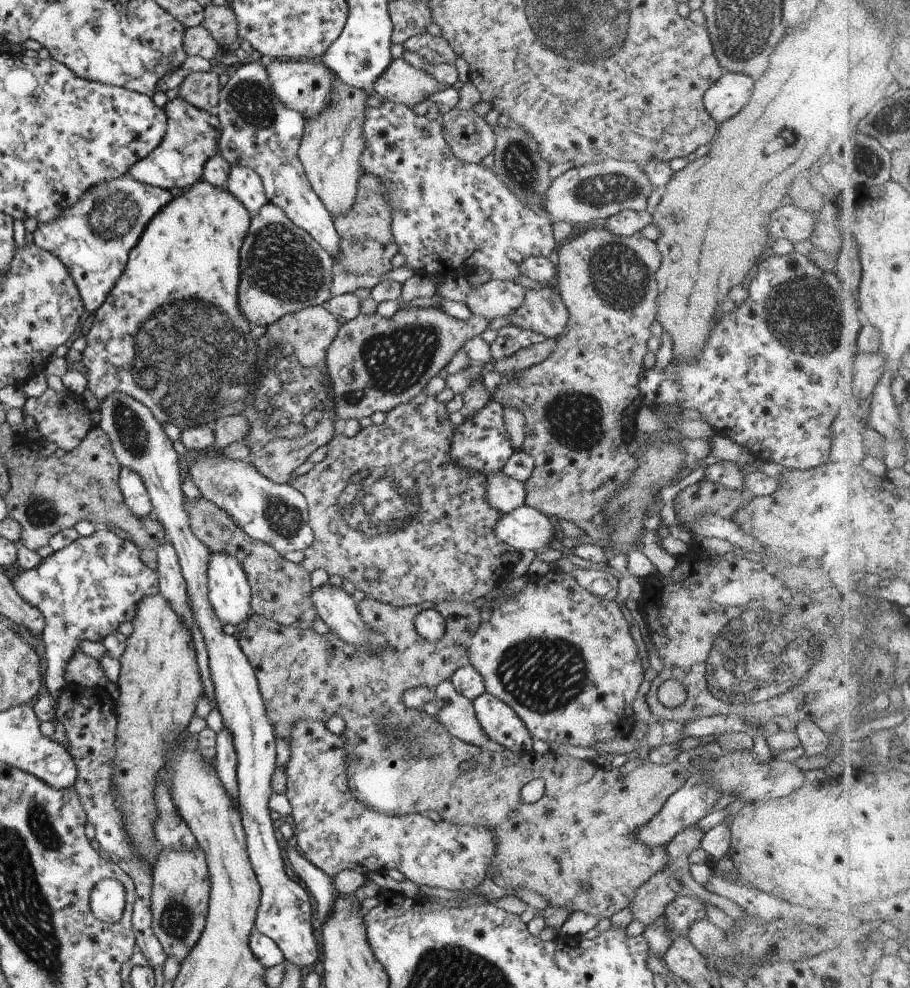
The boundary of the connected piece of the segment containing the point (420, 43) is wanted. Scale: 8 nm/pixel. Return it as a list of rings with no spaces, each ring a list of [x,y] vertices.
[[[425,31],[409,37],[403,42],[402,47],[404,50],[419,54],[429,64],[454,64],[457,57],[443,37],[429,35]]]

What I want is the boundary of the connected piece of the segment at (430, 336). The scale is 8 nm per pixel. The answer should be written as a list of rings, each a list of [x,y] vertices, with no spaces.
[[[433,307],[401,309],[389,318],[383,318],[377,313],[370,315],[359,313],[355,318],[346,320],[337,329],[335,338],[325,353],[336,418],[343,420],[355,418],[358,421],[363,416],[371,416],[373,412],[386,413],[398,404],[410,401],[416,394],[422,392],[429,380],[437,375],[439,369],[444,368],[465,342],[470,338],[479,337],[488,323],[489,321],[475,315],[459,320]]]

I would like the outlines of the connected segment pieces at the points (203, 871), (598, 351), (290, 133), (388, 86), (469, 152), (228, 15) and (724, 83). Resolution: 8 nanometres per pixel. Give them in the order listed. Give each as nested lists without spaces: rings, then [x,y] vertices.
[[[199,848],[191,851],[163,849],[152,866],[151,930],[166,956],[173,956],[179,964],[189,954],[204,927],[210,889],[207,867]]]
[[[605,227],[589,228],[585,232],[571,239],[561,241],[556,246],[557,264],[555,265],[556,276],[554,279],[557,285],[559,296],[568,310],[568,319],[565,328],[559,336],[556,336],[554,349],[540,363],[518,371],[508,381],[500,382],[492,392],[492,399],[503,407],[516,409],[524,418],[525,436],[521,446],[522,451],[527,453],[534,460],[534,467],[523,483],[526,492],[524,504],[534,508],[553,520],[563,519],[573,522],[579,528],[590,525],[590,520],[603,510],[606,500],[614,495],[620,486],[630,477],[631,471],[636,467],[636,460],[628,455],[624,449],[625,434],[627,434],[627,422],[631,422],[631,413],[637,412],[642,405],[642,398],[638,389],[638,382],[642,374],[643,365],[641,359],[647,352],[645,342],[650,337],[649,325],[654,320],[656,313],[656,270],[660,265],[660,252],[656,243],[647,240],[640,233],[632,234],[628,237],[620,237],[611,234]]]
[[[260,60],[239,65],[233,75],[228,78],[226,84],[220,87],[218,103],[214,112],[220,124],[218,153],[231,167],[233,165],[245,165],[254,170],[261,179],[267,202],[278,206],[295,226],[310,234],[311,238],[333,258],[334,254],[338,253],[340,238],[335,232],[331,215],[309,184],[297,156],[305,118],[296,110],[286,107],[273,94],[270,88],[270,80]]]
[[[393,59],[387,68],[373,81],[371,93],[381,100],[391,101],[393,104],[412,107],[424,100],[424,98],[436,90],[441,90],[443,86],[425,72],[415,69],[407,64],[403,59]]]
[[[449,109],[438,120],[451,154],[461,162],[478,163],[494,149],[493,131],[482,117]]]
[[[210,4],[204,10],[200,25],[208,30],[220,47],[223,44],[235,43],[237,40],[235,15],[229,6],[213,6]]]
[[[723,71],[702,96],[704,109],[717,126],[737,114],[750,97],[754,78]]]

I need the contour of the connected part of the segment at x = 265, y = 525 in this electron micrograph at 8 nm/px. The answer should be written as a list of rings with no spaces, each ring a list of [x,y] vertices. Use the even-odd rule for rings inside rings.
[[[205,451],[189,462],[187,474],[198,488],[200,496],[224,510],[249,538],[271,545],[280,555],[305,550],[312,543],[312,530],[308,525],[308,510],[303,495],[287,483],[280,485],[271,482],[247,460],[233,460],[221,453]]]

